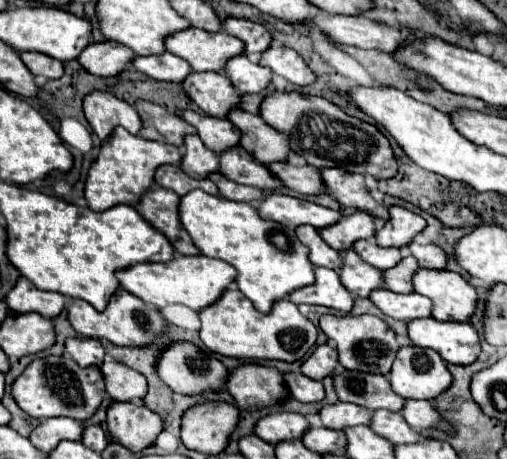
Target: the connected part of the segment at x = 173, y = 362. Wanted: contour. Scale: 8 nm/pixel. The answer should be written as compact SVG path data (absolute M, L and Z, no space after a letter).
M188 342L172 344L170 348L166 348L160 354L158 374L174 392L186 394L186 396L196 396L196 394L202 394L206 390L220 392L228 380L228 370L218 358L214 358L208 352L202 352L200 348L196 348L194 344L188 344Z

